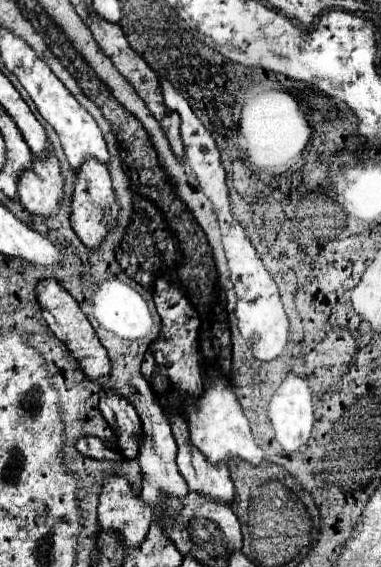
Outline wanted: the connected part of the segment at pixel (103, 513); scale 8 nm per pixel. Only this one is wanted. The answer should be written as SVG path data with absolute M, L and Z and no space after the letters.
M108 475L104 479L102 495L100 495L100 505L98 505L98 523L102 529L116 529L122 535L122 545L124 549L136 547L144 541L150 521L154 519L154 507L146 505L140 497L140 493L134 493L130 481L122 475Z

